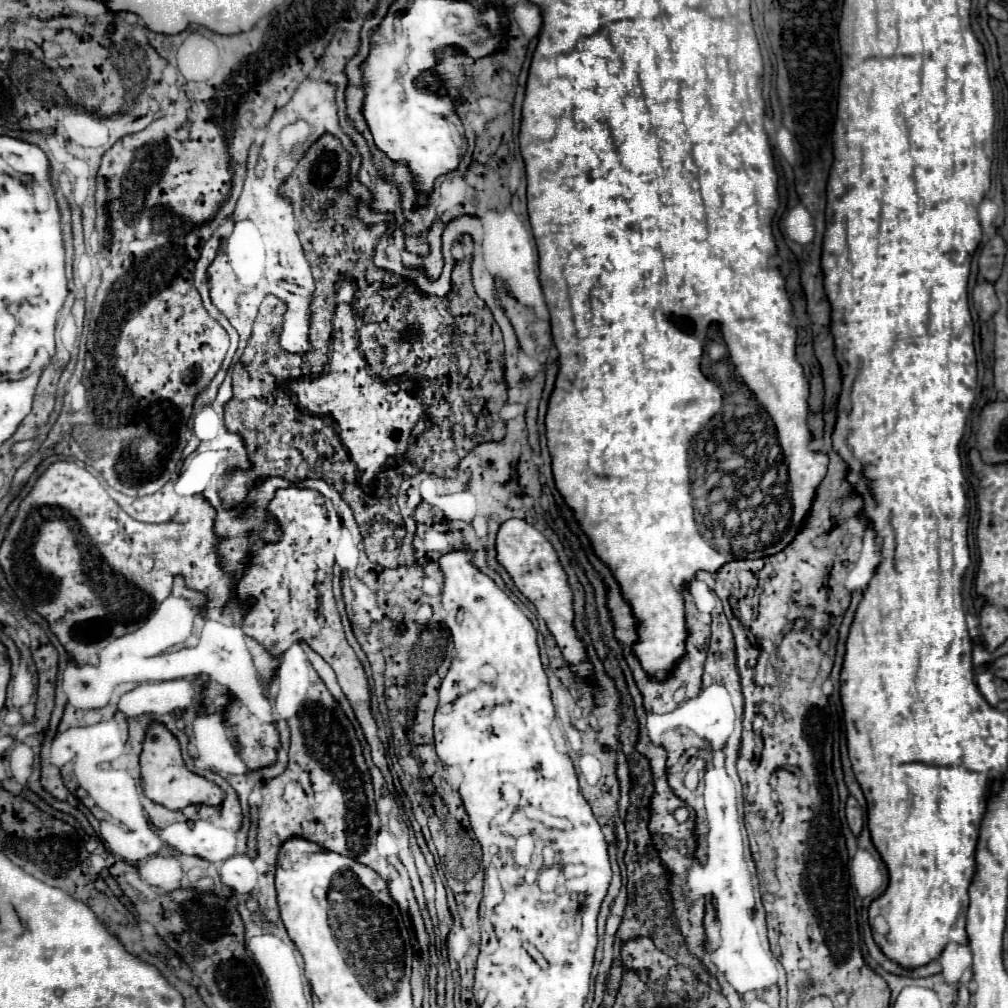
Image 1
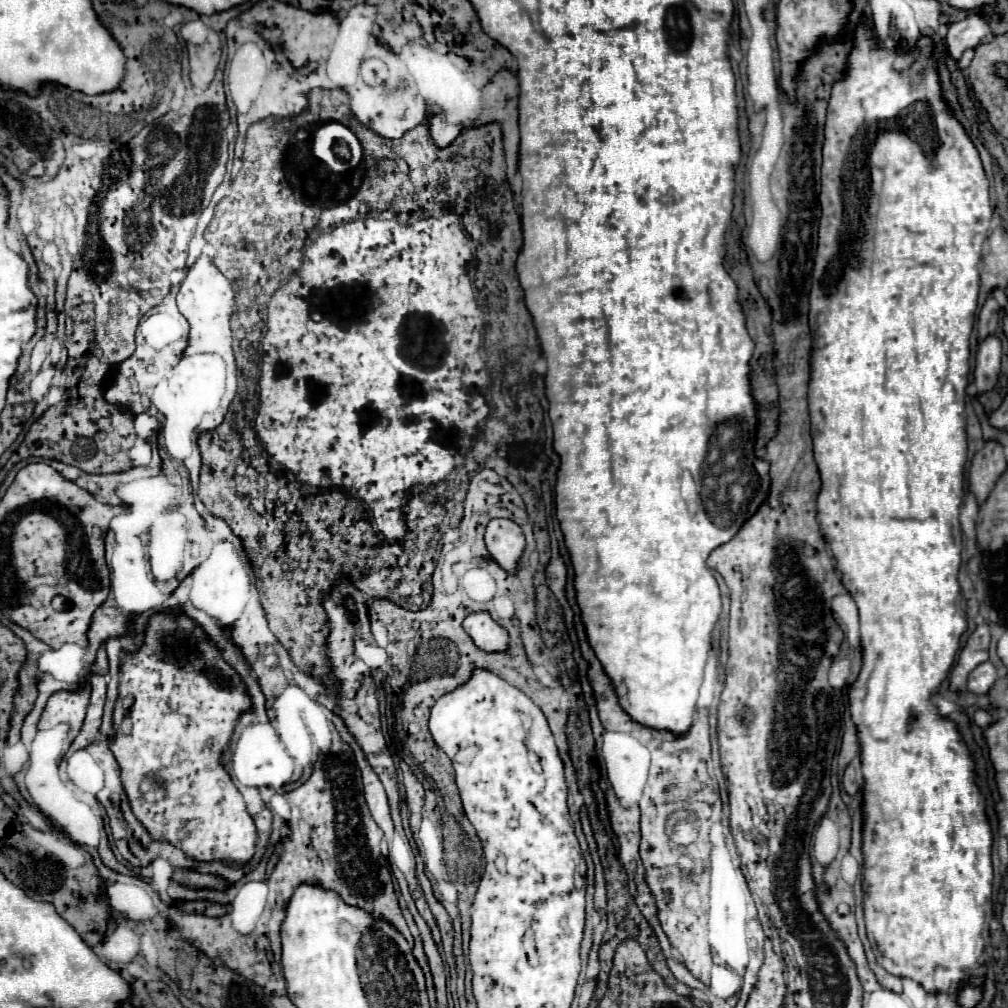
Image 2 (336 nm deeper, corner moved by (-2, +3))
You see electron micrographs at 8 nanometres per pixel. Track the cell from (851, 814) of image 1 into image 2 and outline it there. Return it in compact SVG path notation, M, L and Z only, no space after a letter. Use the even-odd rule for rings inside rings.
M855 758L855 760L845 768L845 774L843 774L843 786L845 786L845 790L847 790L851 796L863 786L859 766L861 766L861 764L859 764L859 758Z

